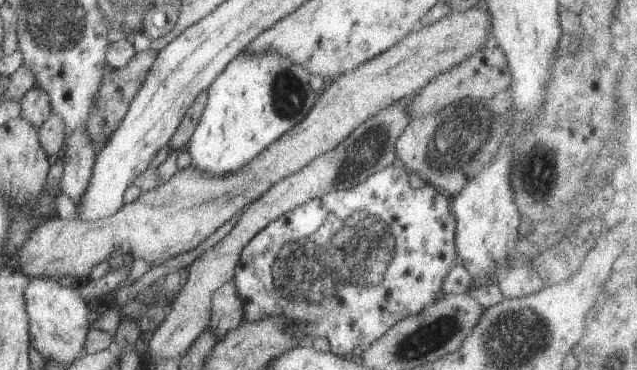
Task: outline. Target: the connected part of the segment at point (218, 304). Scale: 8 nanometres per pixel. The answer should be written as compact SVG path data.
M232 279L215 290L212 297L212 318L207 329L223 340L231 330L238 328L244 321L243 302Z

